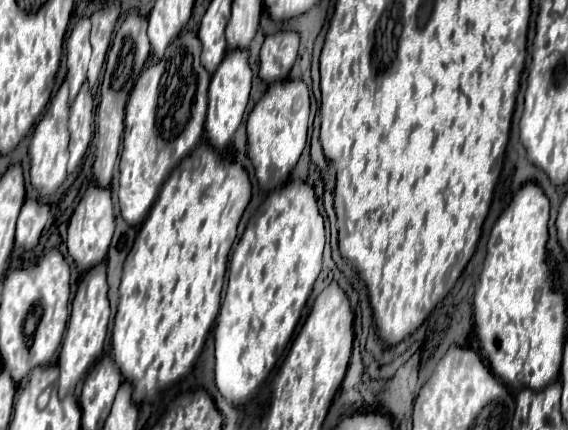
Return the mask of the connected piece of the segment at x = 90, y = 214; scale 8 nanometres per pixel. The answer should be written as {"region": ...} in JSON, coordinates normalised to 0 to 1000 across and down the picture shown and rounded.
{"region":[[[155,430],[151,449],[144,453],[141,472],[134,477],[134,486],[123,505],[120,551],[116,551],[120,588],[134,607],[141,635],[151,635],[158,621],[183,607],[197,547],[201,547],[201,486],[197,486],[194,440],[176,435],[176,430]]]}

